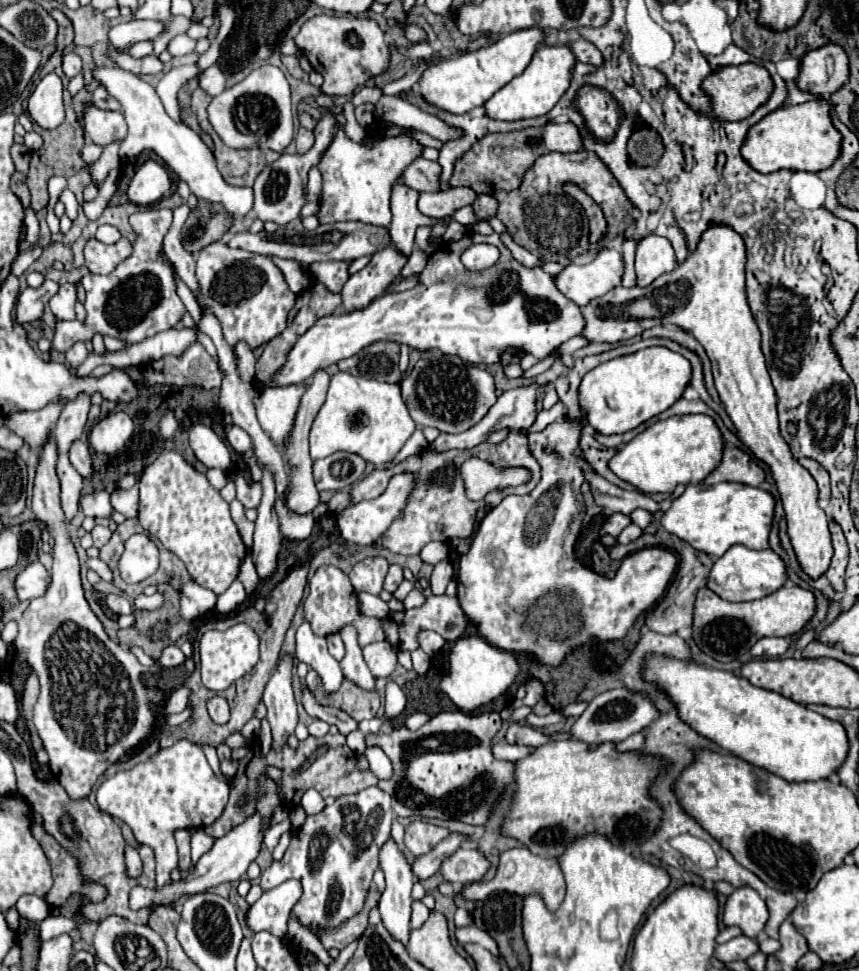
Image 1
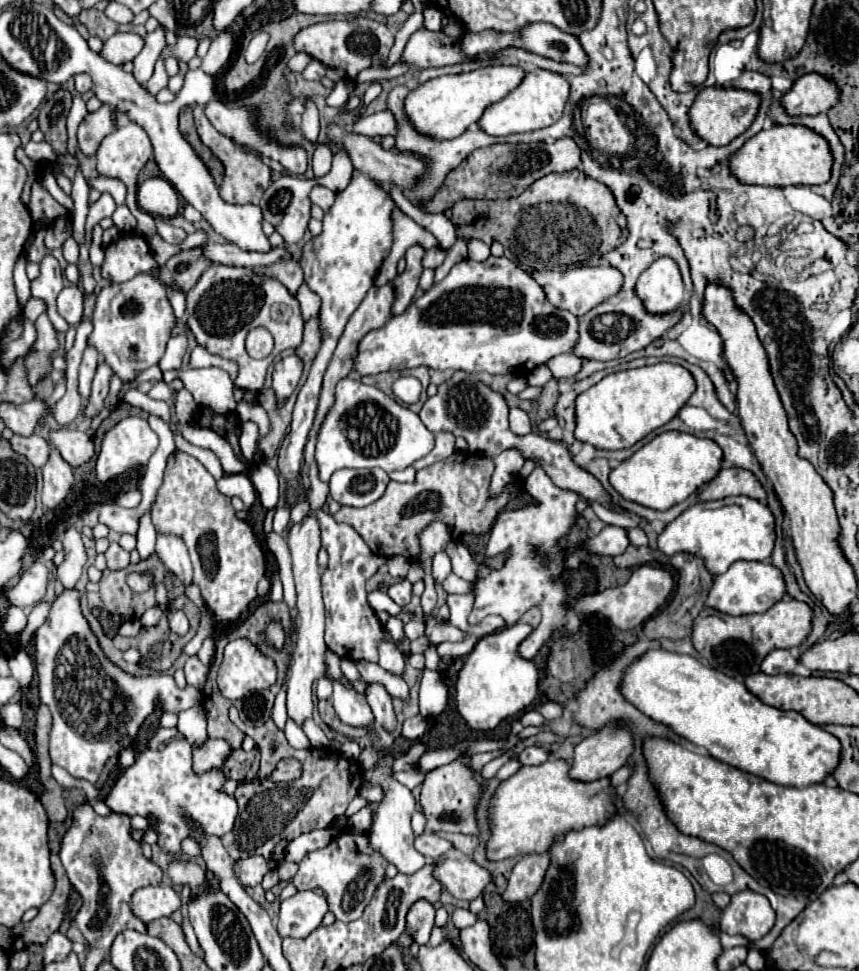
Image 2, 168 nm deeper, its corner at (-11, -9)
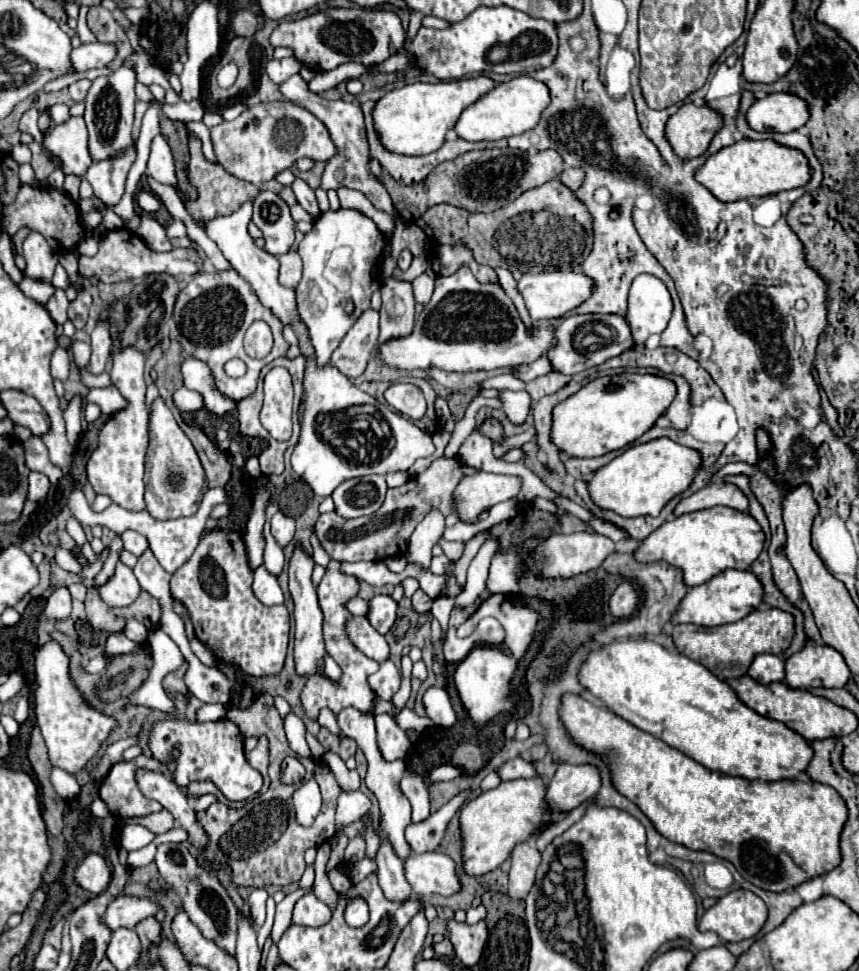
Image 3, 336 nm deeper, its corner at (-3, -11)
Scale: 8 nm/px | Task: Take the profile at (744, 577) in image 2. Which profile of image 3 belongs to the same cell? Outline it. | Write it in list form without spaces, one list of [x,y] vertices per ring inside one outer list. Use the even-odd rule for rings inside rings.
[[[723,570],[715,578],[705,584],[693,586],[679,604],[677,614],[673,616],[673,624],[693,622],[697,626],[721,626],[729,622],[737,622],[757,610],[763,604],[763,584],[751,570]]]

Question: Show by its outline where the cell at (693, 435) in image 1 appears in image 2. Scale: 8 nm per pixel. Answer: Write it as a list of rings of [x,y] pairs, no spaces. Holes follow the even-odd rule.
[[[663,432],[611,470],[609,484],[625,500],[653,510],[669,510],[697,492],[705,482],[713,480],[721,468],[721,460],[723,452],[713,440],[697,438],[687,432]]]

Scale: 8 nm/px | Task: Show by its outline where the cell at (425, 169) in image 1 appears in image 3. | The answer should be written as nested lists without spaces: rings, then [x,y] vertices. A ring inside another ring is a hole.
[[[289,100],[261,102],[251,106],[239,118],[211,128],[211,138],[215,156],[225,166],[225,170],[257,186],[275,178],[275,174],[289,168],[303,156],[329,162],[337,154],[325,124],[307,108],[301,108]]]

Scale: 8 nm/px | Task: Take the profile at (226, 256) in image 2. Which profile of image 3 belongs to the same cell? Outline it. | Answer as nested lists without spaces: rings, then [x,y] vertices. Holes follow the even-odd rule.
[[[111,230],[107,232],[101,242],[99,242],[99,252],[91,256],[81,256],[79,258],[79,274],[83,278],[95,276],[97,280],[105,284],[113,282],[123,282],[123,280],[133,280],[133,278],[143,278],[147,274],[173,274],[173,276],[187,276],[187,274],[199,274],[203,272],[203,260],[197,254],[195,248],[173,248],[169,252],[155,252],[145,246],[145,242],[131,230]]]

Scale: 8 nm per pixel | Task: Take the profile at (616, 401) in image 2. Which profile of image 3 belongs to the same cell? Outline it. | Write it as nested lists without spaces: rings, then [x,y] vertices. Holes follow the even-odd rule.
[[[615,374],[601,376],[583,386],[553,410],[551,440],[561,452],[577,458],[603,456],[621,450],[645,434],[655,420],[665,414],[675,398],[675,382],[657,374]]]

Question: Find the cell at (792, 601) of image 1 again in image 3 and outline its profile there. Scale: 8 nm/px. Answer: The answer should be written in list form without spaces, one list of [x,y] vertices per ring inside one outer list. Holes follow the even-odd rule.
[[[759,608],[737,622],[715,626],[715,628],[689,630],[689,626],[677,624],[673,628],[673,642],[681,654],[703,664],[719,680],[731,680],[731,678],[745,676],[757,654],[769,652],[781,656],[789,648],[793,634],[795,634],[793,614],[779,608]]]

